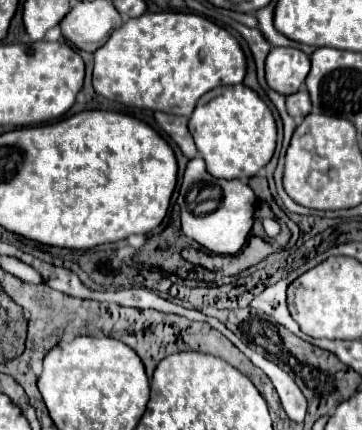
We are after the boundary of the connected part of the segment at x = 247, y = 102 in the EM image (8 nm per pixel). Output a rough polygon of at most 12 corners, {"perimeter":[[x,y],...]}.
{"perimeter":[[246,85],[198,101],[190,133],[210,175],[254,177],[276,121]]}

